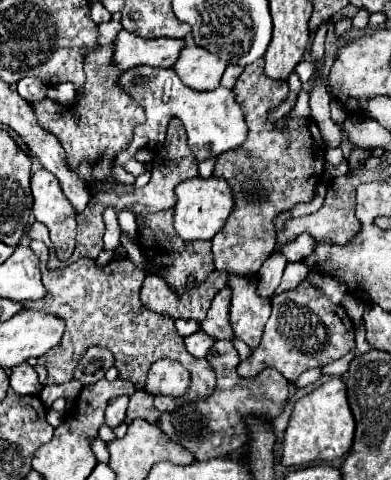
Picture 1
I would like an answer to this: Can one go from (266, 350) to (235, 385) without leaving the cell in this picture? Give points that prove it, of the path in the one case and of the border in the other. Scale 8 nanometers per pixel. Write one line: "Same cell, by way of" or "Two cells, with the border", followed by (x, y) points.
Two cells, with the border (241, 360), (237, 371), (244, 378), (257, 376), (266, 368), (275, 368), (289, 381)

